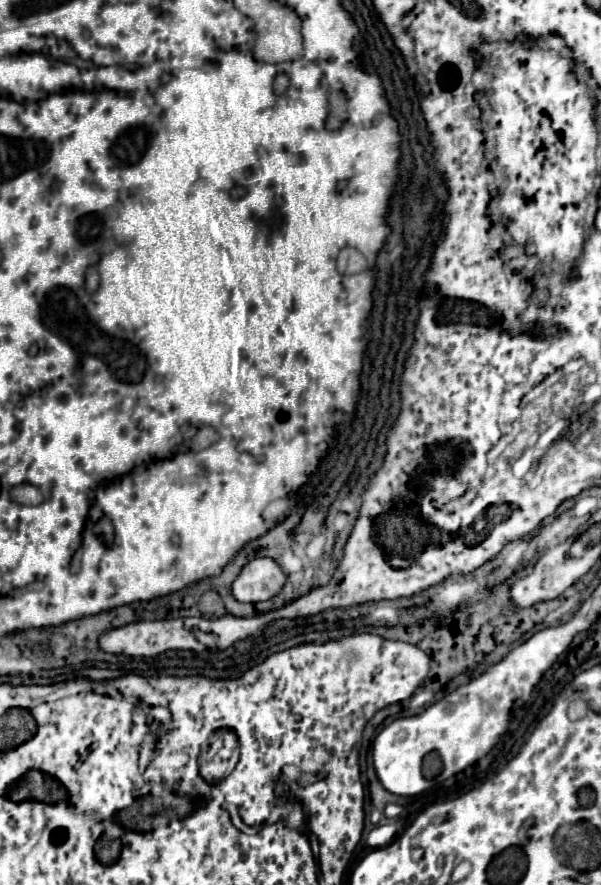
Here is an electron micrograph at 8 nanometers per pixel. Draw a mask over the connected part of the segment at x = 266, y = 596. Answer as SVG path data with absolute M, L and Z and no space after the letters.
M272 558L252 560L234 582L232 594L238 602L264 602L274 598L286 582L284 572Z

